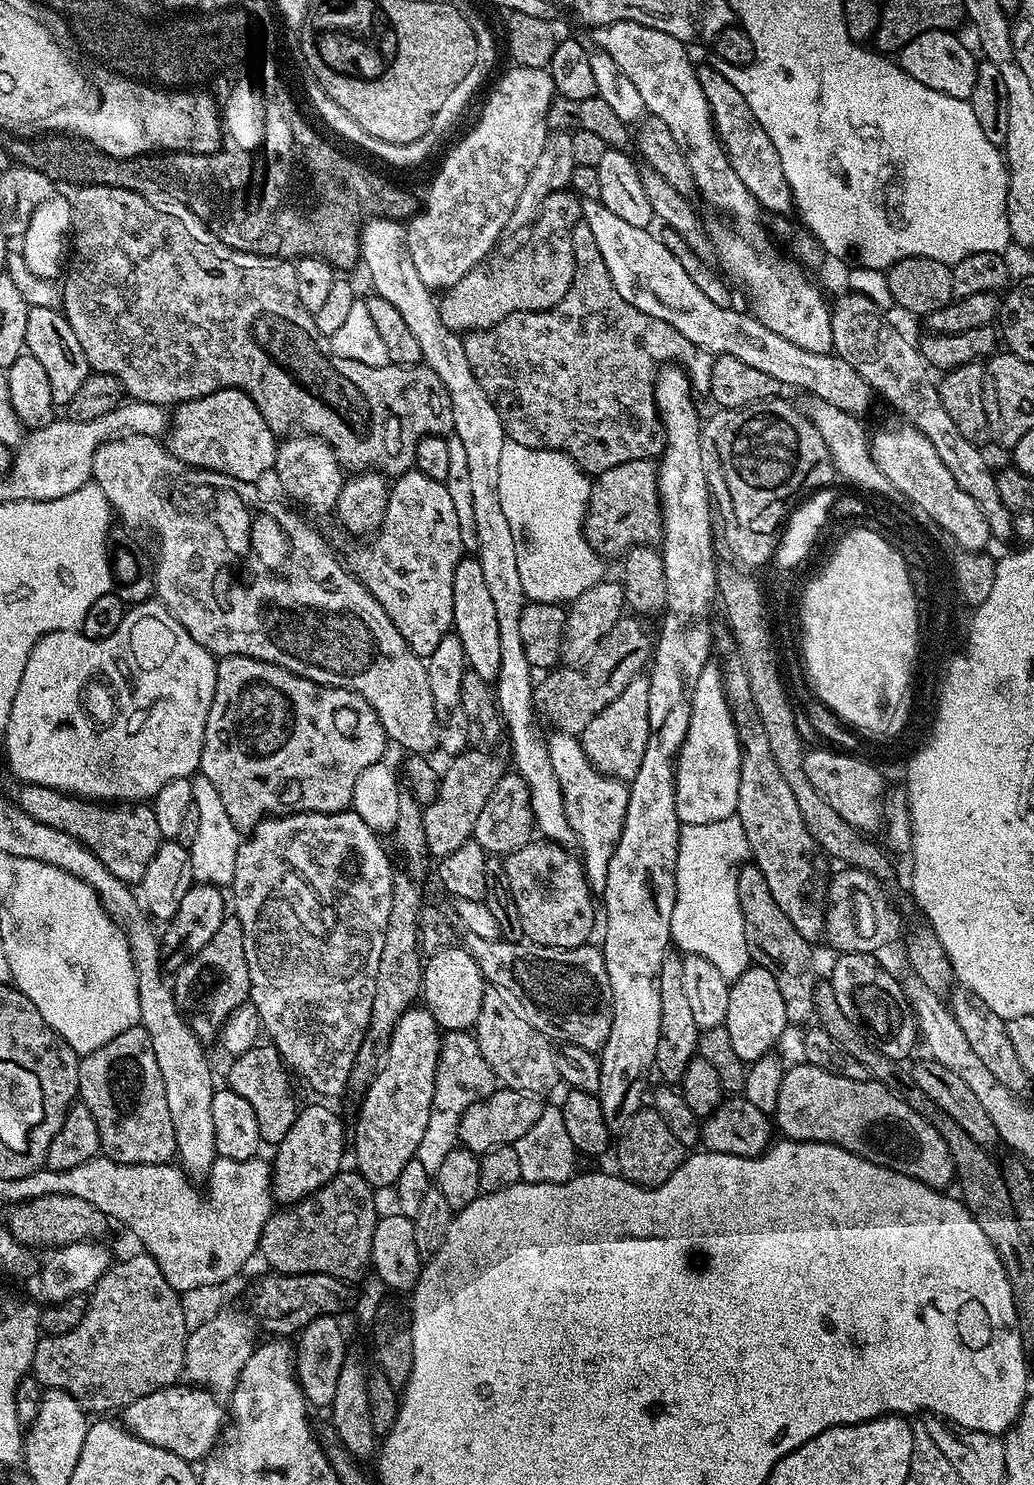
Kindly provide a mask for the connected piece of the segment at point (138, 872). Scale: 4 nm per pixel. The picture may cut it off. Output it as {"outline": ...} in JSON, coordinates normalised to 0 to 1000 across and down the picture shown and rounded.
{"outline":[[[25,528],[18,532],[20,533],[17,542],[29,551],[52,559],[60,559],[60,562],[68,562],[68,564],[72,564],[76,568],[83,569],[93,576],[95,580],[99,580],[99,583],[103,583],[103,586],[106,586],[106,589],[110,589],[110,591],[114,591],[118,595],[125,597],[135,595],[141,589],[141,583],[145,583],[153,570],[157,568],[153,559],[153,551],[149,551],[147,545],[142,541],[136,540],[127,543],[102,543],[97,540],[86,540],[75,536],[67,536],[64,533],[54,533],[51,531],[36,528]]]}

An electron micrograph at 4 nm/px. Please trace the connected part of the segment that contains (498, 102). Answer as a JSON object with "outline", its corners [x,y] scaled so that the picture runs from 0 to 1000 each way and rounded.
{"outline":[[[495,44],[477,58],[456,90],[434,101],[414,127],[414,133],[409,133],[408,142],[393,151],[400,182],[412,193],[438,194],[473,172],[480,161],[489,156],[505,125],[509,125],[509,120],[528,98],[530,75],[537,65],[538,59],[529,46]]]}

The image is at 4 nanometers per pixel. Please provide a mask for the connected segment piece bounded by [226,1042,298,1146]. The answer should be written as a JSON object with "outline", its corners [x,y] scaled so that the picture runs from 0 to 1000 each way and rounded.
{"outline":[[[261,702],[249,702],[247,706],[238,707],[233,711],[227,712],[221,719],[220,732],[226,734],[233,739],[242,742],[246,747],[246,753],[250,753],[250,764],[256,771],[266,772],[280,764],[280,758],[284,758],[288,743],[282,739],[282,731],[279,729],[279,720],[269,707]]]}

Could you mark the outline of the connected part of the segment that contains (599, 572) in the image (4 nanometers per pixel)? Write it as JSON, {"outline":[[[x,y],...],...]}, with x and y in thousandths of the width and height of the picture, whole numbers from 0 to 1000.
{"outline":[[[496,296],[485,300],[482,335],[485,338],[485,346],[489,346],[489,352],[493,352],[493,357],[497,360],[497,370],[501,370],[501,389],[505,389],[505,397],[512,405],[548,407],[571,397],[571,395],[579,393],[585,387],[585,378],[565,362],[565,347],[569,345],[572,329],[570,319],[564,318],[546,304],[520,303]]]}

